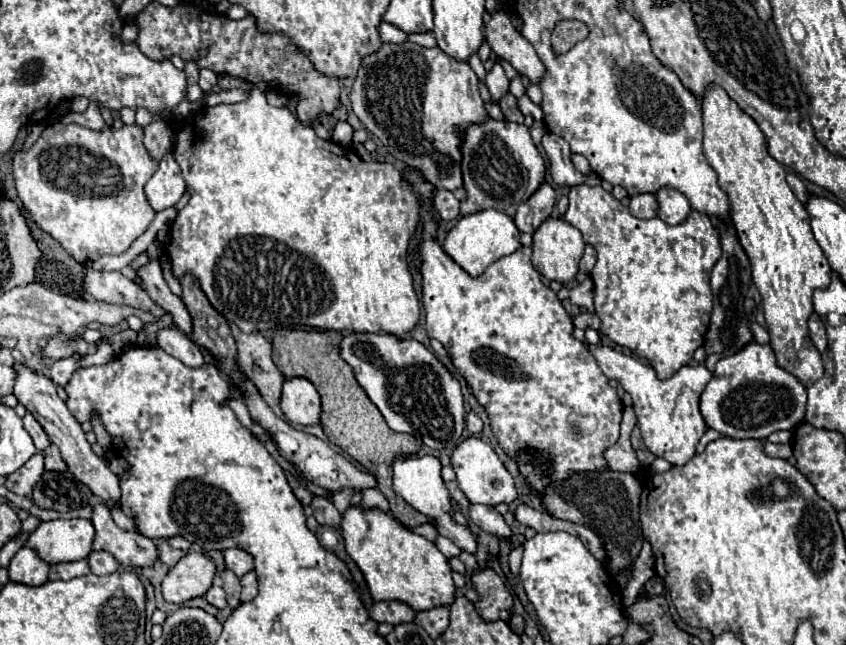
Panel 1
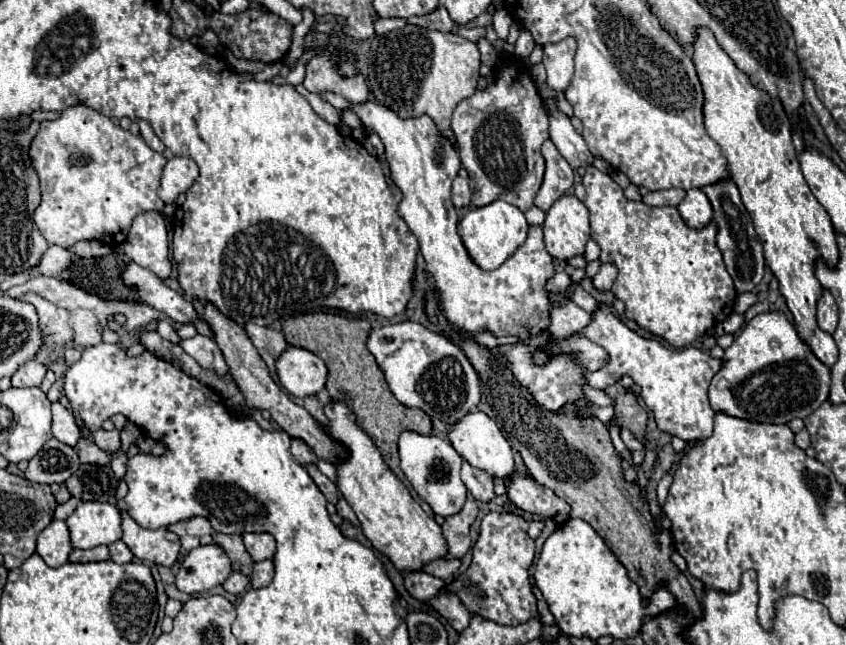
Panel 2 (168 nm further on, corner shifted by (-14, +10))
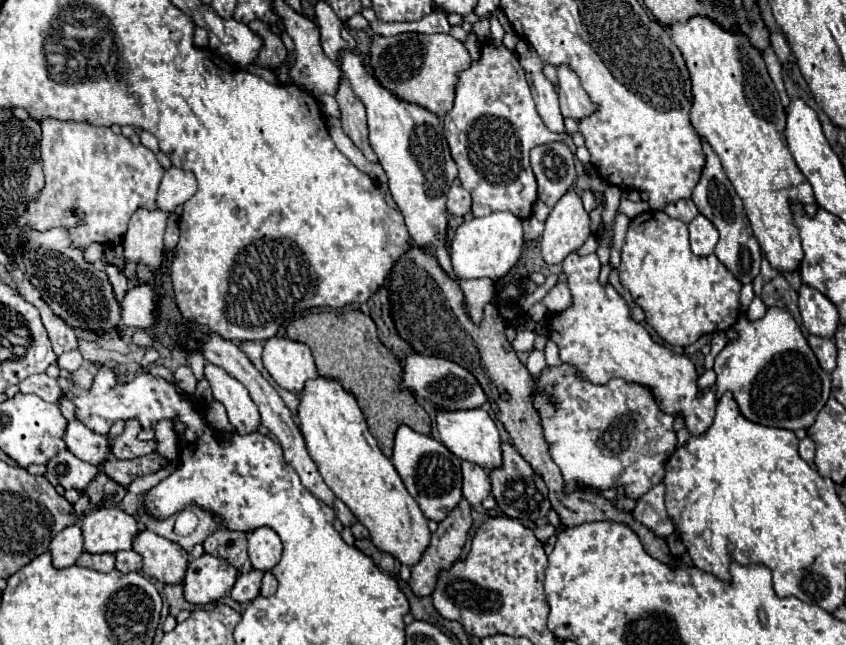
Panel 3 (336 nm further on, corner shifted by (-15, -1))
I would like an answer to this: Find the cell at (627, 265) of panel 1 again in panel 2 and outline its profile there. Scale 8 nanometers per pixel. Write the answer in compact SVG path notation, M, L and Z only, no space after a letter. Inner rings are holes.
M592 165L586 167L586 175L582 177L582 183L584 183L586 193L588 193L584 205L586 205L588 211L590 211L590 227L592 227L592 235L590 235L590 237L592 237L592 239L600 245L600 249L602 249L600 261L602 261L602 263L612 261L612 263L616 263L616 267L618 267L618 277L616 277L616 281L614 281L614 285L612 285L612 291L614 291L614 295L616 295L618 299L622 299L622 301L626 303L626 313L624 313L624 315L626 315L628 319L634 319L642 329L650 331L652 335L658 335L658 337L666 339L672 347L686 347L686 345L694 343L706 329L710 329L710 327L722 323L726 317L730 317L730 313L734 311L736 289L734 289L732 277L728 275L728 271L726 271L726 267L724 267L722 253L720 253L720 249L716 247L716 223L714 223L714 221L712 221L708 227L704 227L704 229L690 229L690 227L682 221L682 217L680 217L680 213L678 213L676 207L650 207L650 205L644 205L642 201L638 201L638 203L628 201L628 199L624 197L624 193L622 193L622 187L620 187L610 175L598 171L598 169L592 167Z

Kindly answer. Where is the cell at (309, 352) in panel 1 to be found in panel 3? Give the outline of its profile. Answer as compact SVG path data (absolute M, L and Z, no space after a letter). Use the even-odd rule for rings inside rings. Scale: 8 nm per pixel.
M363 312L309 314L289 324L287 336L311 348L317 370L323 378L337 380L347 392L357 398L369 430L387 458L391 458L393 454L393 438L399 426L405 424L409 428L427 428L427 434L431 434L429 414L415 402L411 392L399 388L401 364L395 354L391 354L391 350L387 350L379 342L377 328L371 316L365 316Z

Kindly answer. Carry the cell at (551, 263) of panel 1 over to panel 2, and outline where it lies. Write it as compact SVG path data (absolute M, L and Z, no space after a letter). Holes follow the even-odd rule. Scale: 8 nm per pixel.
M562 195L546 213L544 221L544 245L554 259L568 261L574 255L582 255L586 241L590 239L588 209L576 195Z

